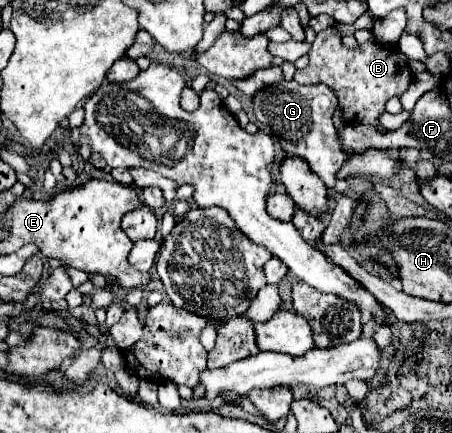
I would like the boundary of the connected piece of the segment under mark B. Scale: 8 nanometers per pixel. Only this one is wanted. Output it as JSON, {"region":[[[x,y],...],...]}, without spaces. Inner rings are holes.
{"region":[[[328,27],[316,35],[310,51],[310,65],[294,75],[296,83],[312,85],[324,83],[338,97],[338,107],[342,117],[348,123],[362,125],[378,125],[378,115],[384,113],[384,103],[392,97],[400,97],[408,85],[412,83],[412,71],[408,67],[408,57],[400,53],[396,47],[384,45],[358,45],[356,49],[348,49],[342,45],[340,31],[336,27]]]}

